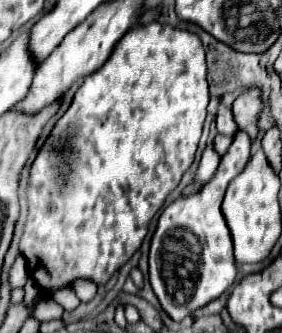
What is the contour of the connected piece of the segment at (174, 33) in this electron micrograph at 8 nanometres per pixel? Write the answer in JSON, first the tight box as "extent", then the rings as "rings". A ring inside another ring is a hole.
{"extent":[18,22,210,296],"rings":[[[152,22],[148,26],[138,26],[130,32],[126,32],[126,36],[116,44],[116,48],[114,48],[112,56],[106,60],[106,64],[100,70],[96,70],[94,74],[86,76],[84,84],[74,94],[70,108],[54,124],[48,140],[44,142],[36,160],[30,166],[30,180],[28,180],[28,206],[30,208],[28,208],[28,216],[24,222],[24,234],[20,238],[18,250],[26,258],[30,276],[34,278],[34,284],[40,288],[40,292],[44,296],[50,296],[60,288],[70,288],[78,278],[92,280],[94,284],[102,286],[134,256],[134,252],[142,246],[142,240],[148,234],[150,220],[162,208],[168,194],[180,184],[184,172],[194,162],[194,154],[196,154],[202,126],[204,126],[204,118],[207,115],[208,100],[210,100],[210,94],[208,94],[208,82],[206,82],[206,58],[204,58],[204,48],[202,48],[200,38],[192,32],[178,30],[172,26],[162,26],[158,22]],[[56,142],[66,144],[66,148],[56,150],[54,148]]]}

